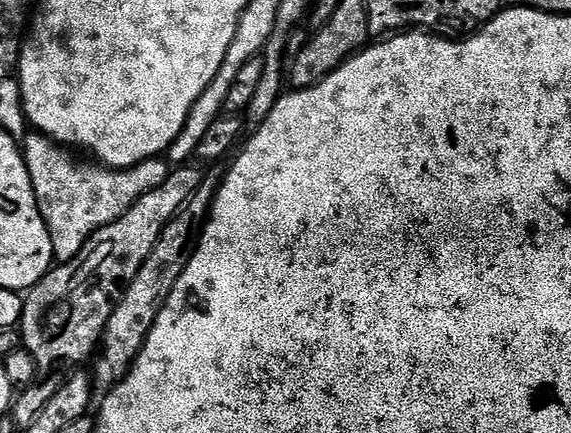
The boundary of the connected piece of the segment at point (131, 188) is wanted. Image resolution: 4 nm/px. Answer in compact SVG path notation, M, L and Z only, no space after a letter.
M27 133L21 139L22 159L26 161L28 176L32 180L32 192L36 192L36 204L40 208L40 216L44 216L44 224L48 228L48 236L52 236L54 257L59 263L70 262L84 248L86 241L100 228L120 220L140 196L152 192L152 188L160 188L164 180L168 180L172 169L171 163L165 157L146 158L140 164L130 166L126 170L111 170L109 166L90 162L77 162L71 151L58 145L45 134Z

